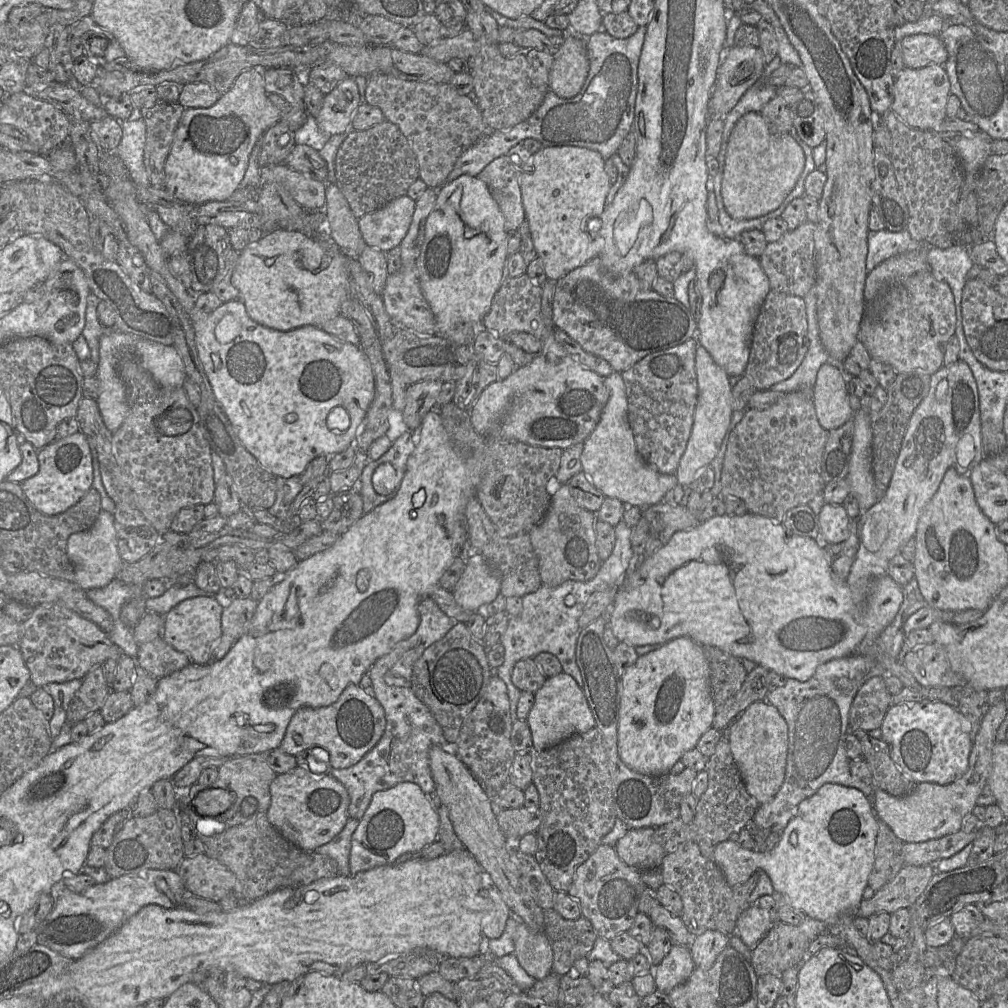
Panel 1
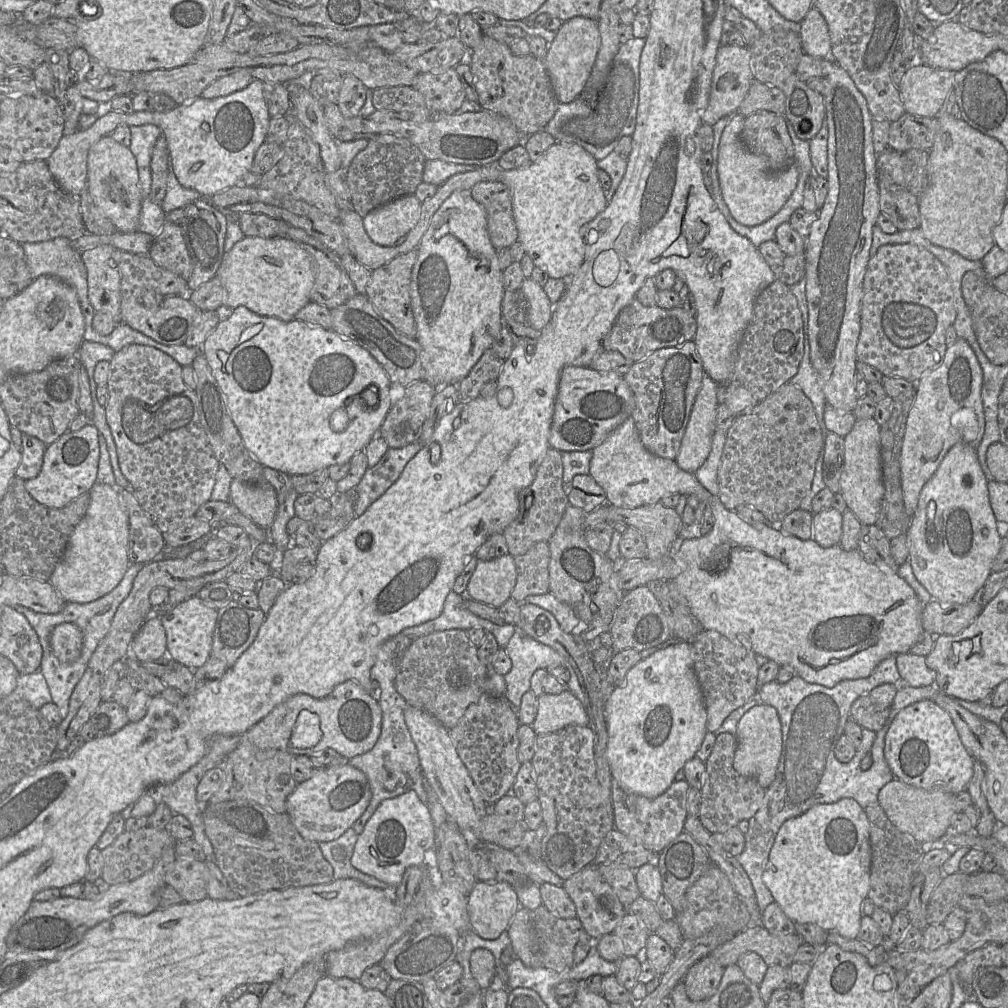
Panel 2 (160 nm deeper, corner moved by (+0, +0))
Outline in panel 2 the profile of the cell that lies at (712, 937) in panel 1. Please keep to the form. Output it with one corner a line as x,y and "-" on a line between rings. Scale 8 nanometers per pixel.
707,955
697,961
685,975
685,991
691,1001
703,1001
712,997
724,972
715,958

